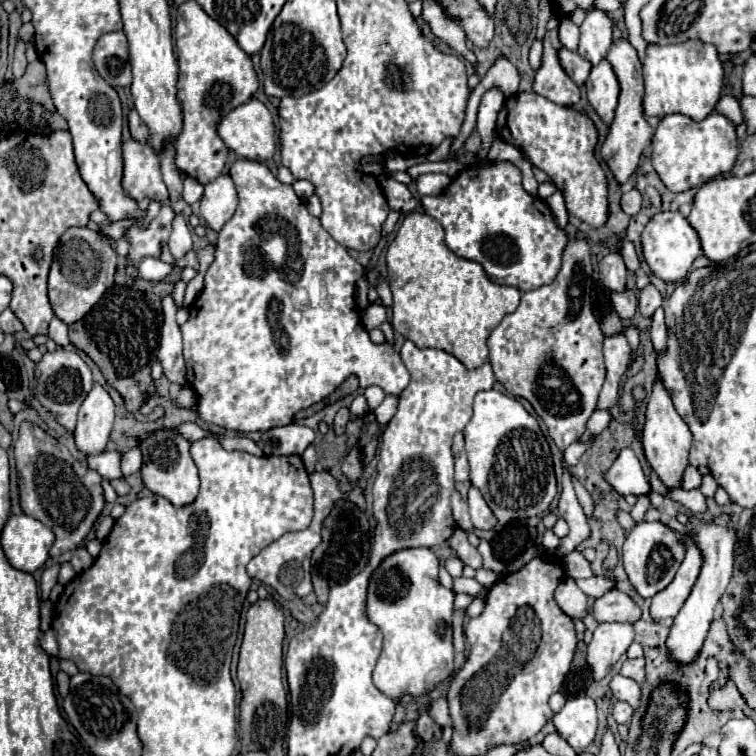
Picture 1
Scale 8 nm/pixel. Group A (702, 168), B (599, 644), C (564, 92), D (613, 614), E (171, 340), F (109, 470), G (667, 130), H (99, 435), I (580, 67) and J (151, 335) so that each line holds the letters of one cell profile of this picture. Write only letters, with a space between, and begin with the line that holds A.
A G
B
C
D
E
F
H
I
J

